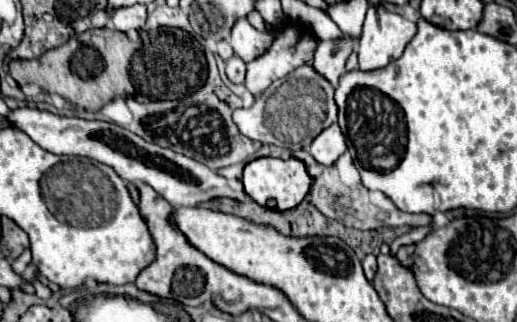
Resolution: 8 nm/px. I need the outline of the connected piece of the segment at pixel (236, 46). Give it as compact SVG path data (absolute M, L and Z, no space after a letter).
M238 19L230 35L230 45L244 63L250 63L256 55L264 55L264 51L268 51L275 36L275 31L260 33L246 19Z

